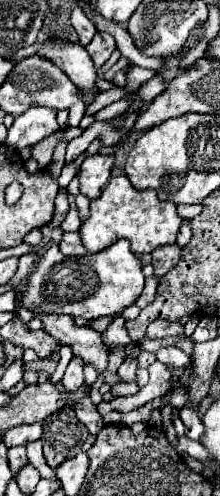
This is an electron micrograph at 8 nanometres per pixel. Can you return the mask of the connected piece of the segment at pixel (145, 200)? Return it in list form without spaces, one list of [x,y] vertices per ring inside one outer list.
[[[127,175],[113,177],[101,191],[97,199],[89,205],[89,219],[81,223],[79,237],[83,247],[89,253],[97,253],[105,247],[109,247],[117,239],[129,239],[131,251],[135,255],[151,253],[159,245],[169,245],[177,241],[177,233],[181,227],[181,217],[175,211],[175,205],[169,201],[159,201],[157,193],[153,189],[137,191]]]

